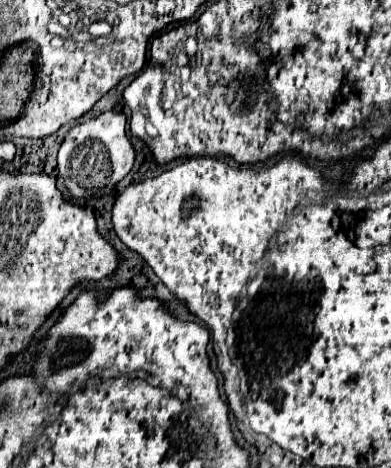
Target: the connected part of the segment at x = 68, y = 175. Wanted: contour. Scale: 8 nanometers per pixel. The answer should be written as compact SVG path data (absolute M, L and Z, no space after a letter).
M104 111L68 131L58 151L58 171L74 199L106 195L122 181L134 163L134 147L126 137L126 117L122 111Z

